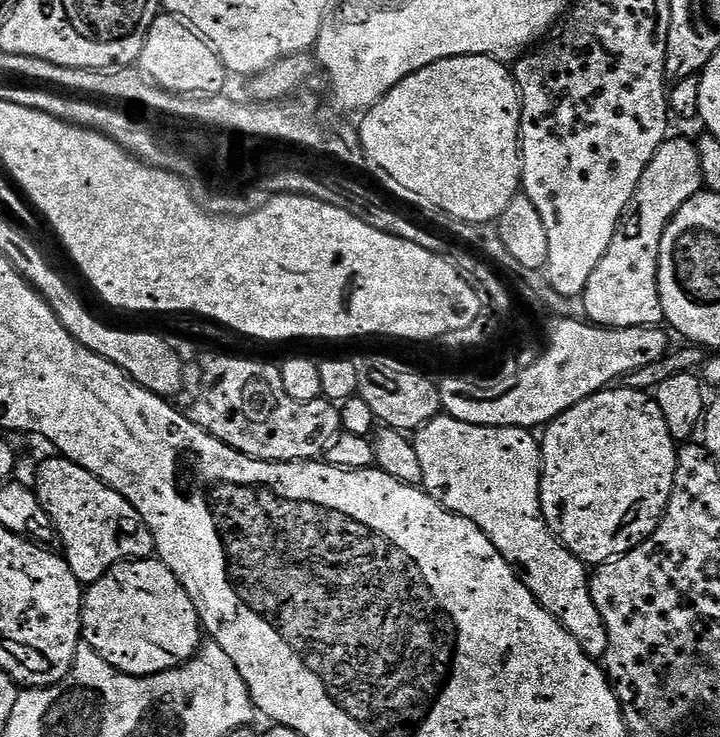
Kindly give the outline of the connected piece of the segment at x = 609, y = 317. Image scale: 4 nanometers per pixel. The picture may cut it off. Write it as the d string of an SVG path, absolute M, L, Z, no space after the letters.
M674 136L665 139L654 158L650 158L622 214L614 238L606 254L602 254L602 262L594 266L594 274L590 274L590 282L586 282L584 287L583 315L599 327L650 328L665 323L658 290L662 234L676 211L704 188L699 147L684 136Z

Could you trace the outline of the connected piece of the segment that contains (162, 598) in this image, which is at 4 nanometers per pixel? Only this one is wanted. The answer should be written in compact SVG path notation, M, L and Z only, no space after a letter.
M159 558L123 560L102 574L98 582L87 585L84 609L80 615L83 643L99 654L110 667L126 676L156 676L188 663L202 643L200 615L182 582Z

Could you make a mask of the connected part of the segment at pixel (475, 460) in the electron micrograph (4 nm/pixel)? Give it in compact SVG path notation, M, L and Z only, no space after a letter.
M441 414L436 419L431 420L429 424L424 425L415 433L414 443L416 445L416 453L418 454L418 462L422 466L422 485L425 492L429 492L432 497L444 508L449 508L454 514L464 516L470 522L474 522L474 526L478 526L486 534L486 538L490 538L490 542L494 542L494 546L503 554L508 563L516 569L520 580L530 590L530 594L534 594L534 598L542 607L544 607L550 615L556 619L563 628L574 637L582 646L582 650L586 655L593 658L603 657L606 646L608 645L608 635L606 634L606 626L602 622L602 614L598 614L598 606L594 606L592 601L592 585L590 583L589 569L581 562L581 560L570 551L570 549L556 539L556 535L548 529L548 524L544 520L542 514L542 506L540 505L540 469L542 467L542 444L539 439L536 440L531 431L526 428L487 428L486 426L478 426L470 422L462 422L454 417Z

